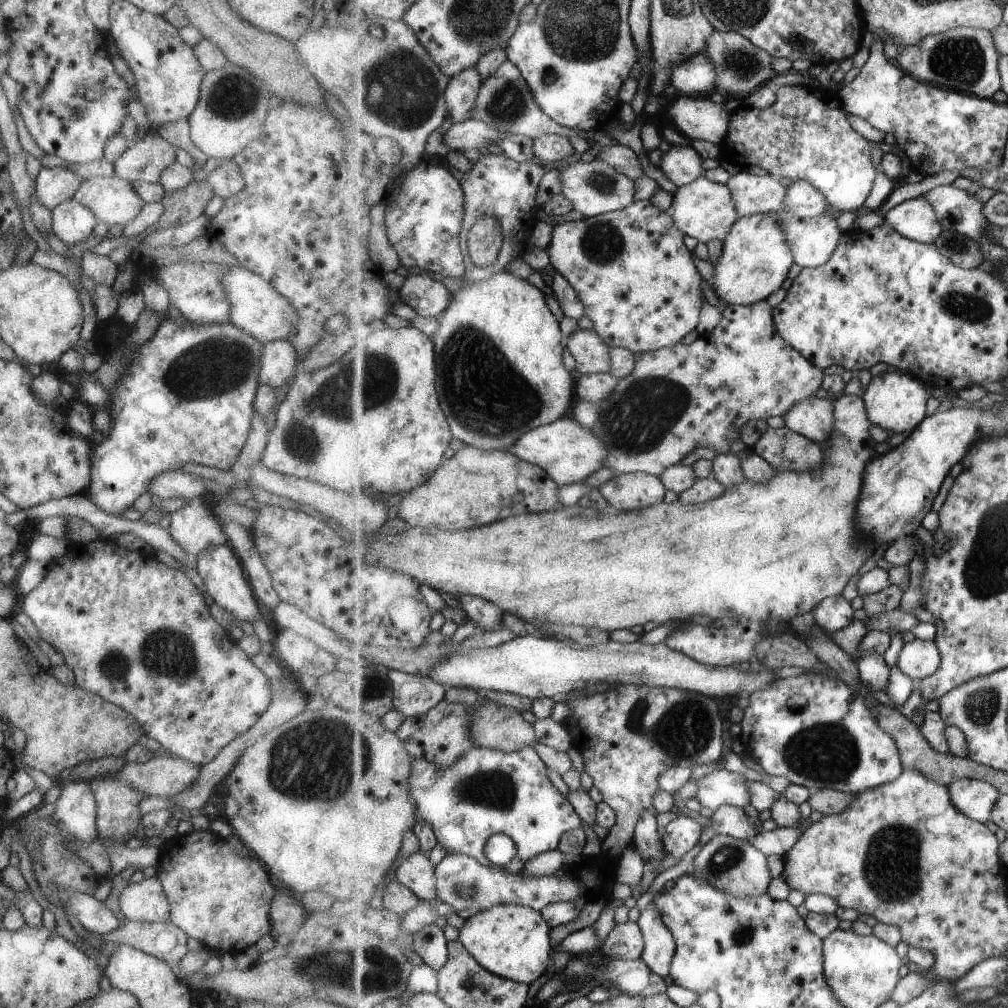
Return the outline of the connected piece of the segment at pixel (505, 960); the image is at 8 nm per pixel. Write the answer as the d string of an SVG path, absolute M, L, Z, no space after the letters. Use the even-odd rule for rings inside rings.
M496 905L465 920L460 940L488 970L516 982L536 982L544 976L552 961L552 928L545 914L524 905Z

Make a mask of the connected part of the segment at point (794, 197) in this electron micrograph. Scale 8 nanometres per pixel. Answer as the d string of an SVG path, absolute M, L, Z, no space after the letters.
M809 180L795 181L789 188L786 204L792 213L804 218L830 212L829 198Z

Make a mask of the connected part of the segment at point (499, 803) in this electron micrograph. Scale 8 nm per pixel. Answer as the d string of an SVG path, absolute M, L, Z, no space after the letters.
M488 747L474 748L452 769L440 768L426 759L415 758L413 763L415 771L411 777L411 789L418 803L418 820L430 823L436 829L439 844L450 853L470 855L490 866L493 862L487 853L488 841L495 834L504 833L517 842L519 857L523 862L528 862L539 854L559 849L562 835L566 832L586 827L573 802L552 782L548 763L534 747L513 753Z

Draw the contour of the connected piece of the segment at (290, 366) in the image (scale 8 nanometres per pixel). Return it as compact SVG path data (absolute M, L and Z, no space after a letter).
M278 339L264 344L263 355L261 356L261 369L259 381L262 385L268 385L275 390L286 386L293 378L294 371L299 362L296 349L286 339Z

